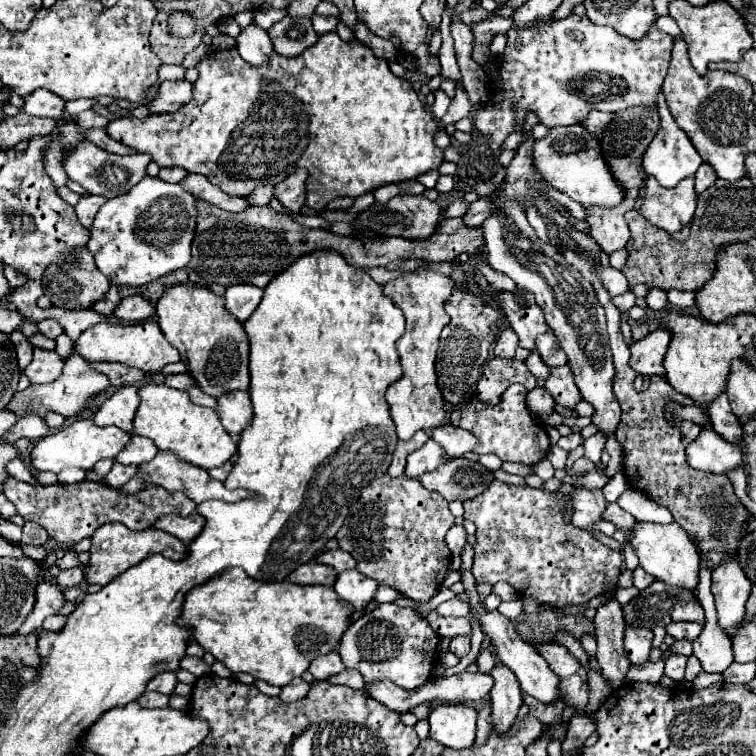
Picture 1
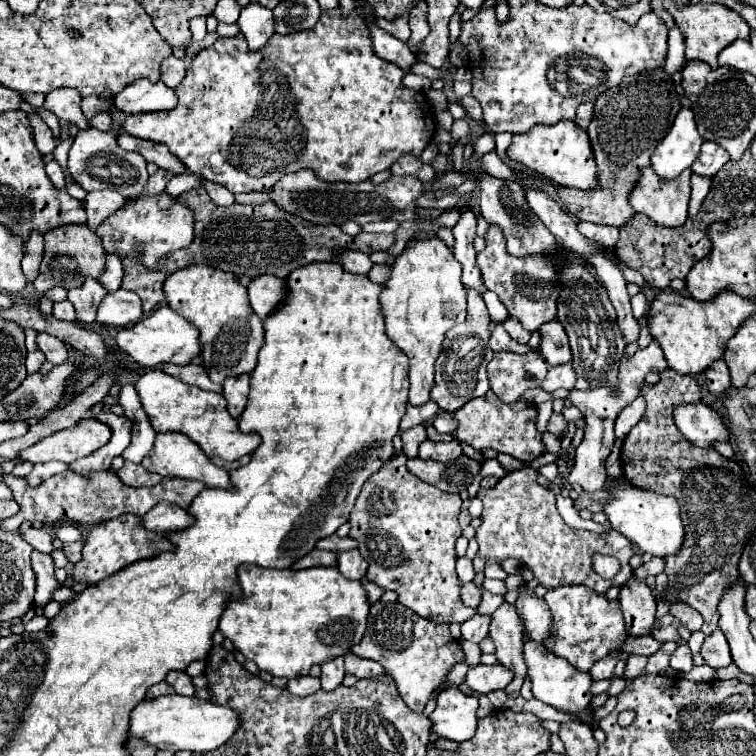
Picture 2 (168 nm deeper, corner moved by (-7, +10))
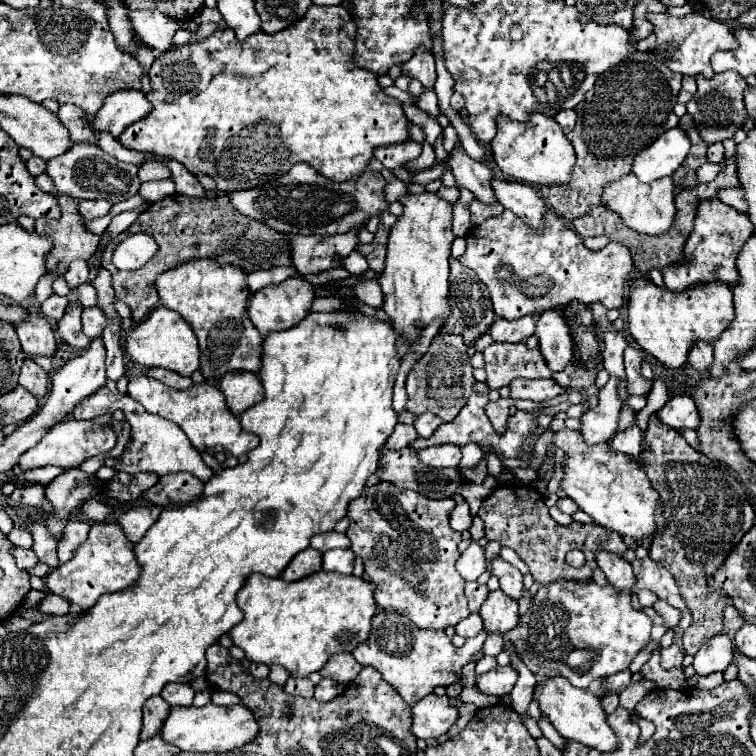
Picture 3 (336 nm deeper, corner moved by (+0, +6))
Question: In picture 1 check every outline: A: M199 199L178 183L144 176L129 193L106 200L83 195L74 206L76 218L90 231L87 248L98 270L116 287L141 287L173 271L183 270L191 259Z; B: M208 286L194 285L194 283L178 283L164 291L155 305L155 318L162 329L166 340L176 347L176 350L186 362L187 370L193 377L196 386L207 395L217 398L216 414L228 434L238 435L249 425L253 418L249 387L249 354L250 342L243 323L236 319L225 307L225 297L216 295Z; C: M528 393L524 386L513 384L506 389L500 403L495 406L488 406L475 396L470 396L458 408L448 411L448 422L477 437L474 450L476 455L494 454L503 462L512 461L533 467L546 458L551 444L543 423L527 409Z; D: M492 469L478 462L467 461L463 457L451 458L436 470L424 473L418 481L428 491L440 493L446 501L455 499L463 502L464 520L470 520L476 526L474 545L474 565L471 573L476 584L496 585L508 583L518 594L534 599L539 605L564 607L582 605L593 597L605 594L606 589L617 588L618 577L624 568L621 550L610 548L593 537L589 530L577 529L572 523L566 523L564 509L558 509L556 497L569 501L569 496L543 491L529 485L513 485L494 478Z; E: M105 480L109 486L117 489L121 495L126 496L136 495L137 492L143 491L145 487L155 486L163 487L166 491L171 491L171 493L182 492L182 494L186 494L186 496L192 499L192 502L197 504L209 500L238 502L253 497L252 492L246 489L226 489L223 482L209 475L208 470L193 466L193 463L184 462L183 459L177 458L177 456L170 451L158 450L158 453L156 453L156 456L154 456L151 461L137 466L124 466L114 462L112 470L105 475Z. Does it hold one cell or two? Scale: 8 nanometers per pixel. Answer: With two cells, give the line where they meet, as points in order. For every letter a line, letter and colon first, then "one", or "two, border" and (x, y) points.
A: two, border (106, 200), (95, 212), (89, 230)
B: two, border (248, 392), (232, 390), (224, 392), (217, 398)
C: one
D: two, border (494, 478), (484, 490), (472, 498), (462, 501)
E: two, border (137, 466), (133, 477), (122, 486), (116, 488)

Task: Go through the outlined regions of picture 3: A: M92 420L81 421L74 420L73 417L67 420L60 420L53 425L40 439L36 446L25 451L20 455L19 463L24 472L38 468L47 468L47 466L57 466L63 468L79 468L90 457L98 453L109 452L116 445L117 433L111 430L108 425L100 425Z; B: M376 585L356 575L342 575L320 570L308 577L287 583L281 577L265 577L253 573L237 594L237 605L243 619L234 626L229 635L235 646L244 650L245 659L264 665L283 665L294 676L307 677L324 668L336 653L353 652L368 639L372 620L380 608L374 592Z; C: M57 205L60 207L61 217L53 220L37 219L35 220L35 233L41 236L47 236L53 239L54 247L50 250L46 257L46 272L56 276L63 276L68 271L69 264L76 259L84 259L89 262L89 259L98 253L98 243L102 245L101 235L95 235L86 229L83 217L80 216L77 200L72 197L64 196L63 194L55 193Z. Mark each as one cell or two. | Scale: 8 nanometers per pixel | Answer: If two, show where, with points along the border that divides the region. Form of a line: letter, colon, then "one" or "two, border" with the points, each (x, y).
A: one
B: one
C: one

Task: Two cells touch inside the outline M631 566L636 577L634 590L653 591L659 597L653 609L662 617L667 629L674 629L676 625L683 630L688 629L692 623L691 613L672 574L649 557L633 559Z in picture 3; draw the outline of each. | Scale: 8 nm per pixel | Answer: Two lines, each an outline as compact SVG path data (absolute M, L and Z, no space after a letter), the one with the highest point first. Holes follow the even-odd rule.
M649 557L633 559L631 566L636 577L634 590L653 591L659 599L664 599L669 605L679 609L681 612L679 627L683 630L688 629L688 626L692 623L691 613L686 607L684 598L681 596L676 581L672 578L672 574Z
M659 599L658 602L653 605L653 609L656 611L656 614L662 617L662 621L664 621L667 629L674 629L676 625L679 625L681 621L680 610L669 605L664 599Z

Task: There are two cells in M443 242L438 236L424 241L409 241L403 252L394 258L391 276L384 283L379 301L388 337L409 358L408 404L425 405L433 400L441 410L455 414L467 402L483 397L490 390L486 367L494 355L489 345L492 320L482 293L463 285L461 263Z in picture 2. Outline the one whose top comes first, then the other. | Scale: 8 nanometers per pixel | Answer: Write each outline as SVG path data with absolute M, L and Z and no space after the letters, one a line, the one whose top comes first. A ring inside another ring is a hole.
M438 236L424 241L409 241L403 252L394 258L391 276L384 283L379 297L385 315L386 333L409 358L408 404L414 406L431 401L430 394L436 376L434 365L441 354L447 331L466 318L466 288L462 283L462 266L453 250L443 242Z
M466 288L466 318L447 331L441 354L434 365L435 385L431 389L431 400L441 410L455 414L459 408L475 398L483 397L490 390L487 364L494 351L489 345L491 317L485 301L476 289Z

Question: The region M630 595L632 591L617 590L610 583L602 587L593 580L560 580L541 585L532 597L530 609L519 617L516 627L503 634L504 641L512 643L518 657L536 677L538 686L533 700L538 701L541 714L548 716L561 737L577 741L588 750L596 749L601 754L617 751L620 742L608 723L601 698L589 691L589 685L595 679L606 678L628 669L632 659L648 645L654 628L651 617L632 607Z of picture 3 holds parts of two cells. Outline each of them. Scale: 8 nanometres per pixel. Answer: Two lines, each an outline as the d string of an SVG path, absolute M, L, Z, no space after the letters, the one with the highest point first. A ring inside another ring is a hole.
M560 580L541 585L532 597L530 609L519 617L516 627L503 634L503 639L512 643L518 657L536 677L539 686L550 678L565 678L577 689L589 690L589 685L595 679L628 669L632 659L650 641L653 619L642 610L636 611L632 607L630 595L632 591L617 590L610 583L602 587L593 580Z
M550 678L535 688L533 700L538 701L541 714L548 716L550 723L564 739L577 741L588 750L596 749L601 754L613 753L620 748L618 737L608 723L601 698L589 690L577 689L565 678Z

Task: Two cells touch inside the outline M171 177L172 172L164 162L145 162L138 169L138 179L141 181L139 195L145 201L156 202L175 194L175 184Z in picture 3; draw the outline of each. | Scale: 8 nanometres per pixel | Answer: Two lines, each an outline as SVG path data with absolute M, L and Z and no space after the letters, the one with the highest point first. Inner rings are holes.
M149 160L138 169L138 179L140 179L141 183L152 180L171 180L171 177L172 172L164 162L159 163Z
M152 180L140 184L139 195L145 201L156 202L175 194L175 184L172 180Z

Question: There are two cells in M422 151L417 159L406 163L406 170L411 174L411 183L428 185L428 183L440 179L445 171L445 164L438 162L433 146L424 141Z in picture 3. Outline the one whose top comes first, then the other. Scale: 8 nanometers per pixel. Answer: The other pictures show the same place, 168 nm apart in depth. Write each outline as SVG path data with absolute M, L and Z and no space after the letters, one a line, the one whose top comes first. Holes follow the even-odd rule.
M424 141L422 143L422 151L417 159L413 159L412 162L406 163L406 170L410 172L410 174L414 174L418 171L423 171L424 169L428 169L433 165L439 163L435 156L435 151L433 146L428 143L428 141Z
M439 162L428 169L411 174L411 183L426 186L428 183L436 179L440 179L445 171L445 168L445 164Z

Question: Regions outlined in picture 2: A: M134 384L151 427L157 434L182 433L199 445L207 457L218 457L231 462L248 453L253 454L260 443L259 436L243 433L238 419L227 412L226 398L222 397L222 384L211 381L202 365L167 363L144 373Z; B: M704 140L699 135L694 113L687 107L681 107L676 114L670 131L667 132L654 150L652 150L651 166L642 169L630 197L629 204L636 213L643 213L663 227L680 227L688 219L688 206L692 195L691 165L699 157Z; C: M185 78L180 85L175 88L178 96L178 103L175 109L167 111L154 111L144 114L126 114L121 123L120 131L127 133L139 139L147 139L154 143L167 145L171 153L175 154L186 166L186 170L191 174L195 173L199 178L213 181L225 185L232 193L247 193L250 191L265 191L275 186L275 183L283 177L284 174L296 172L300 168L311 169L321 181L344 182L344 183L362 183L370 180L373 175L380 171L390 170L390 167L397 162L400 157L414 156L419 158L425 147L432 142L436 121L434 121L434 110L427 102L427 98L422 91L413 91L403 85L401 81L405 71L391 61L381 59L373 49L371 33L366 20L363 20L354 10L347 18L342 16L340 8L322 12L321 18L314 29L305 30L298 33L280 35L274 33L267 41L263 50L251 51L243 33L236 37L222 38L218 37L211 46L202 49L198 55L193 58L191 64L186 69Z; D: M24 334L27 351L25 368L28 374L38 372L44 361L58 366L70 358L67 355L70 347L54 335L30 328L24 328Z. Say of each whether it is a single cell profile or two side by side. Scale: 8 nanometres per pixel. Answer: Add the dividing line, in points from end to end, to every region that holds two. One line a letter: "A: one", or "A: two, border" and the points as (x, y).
A: two, border (161, 367), (168, 374), (187, 384), (193, 384), (205, 390), (221, 394)
B: two, border (650, 166), (658, 176), (669, 179), (675, 178), (685, 168), (689, 168)
C: one
D: two, border (37, 332), (36, 344), (46, 360)

